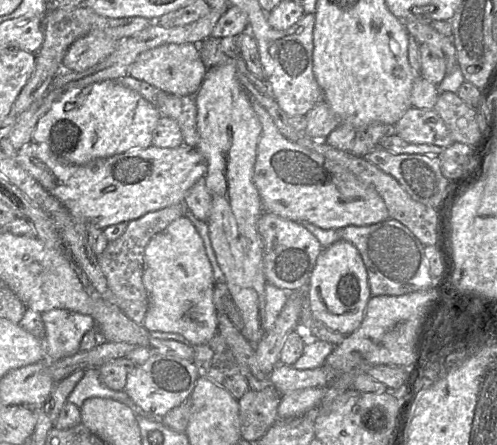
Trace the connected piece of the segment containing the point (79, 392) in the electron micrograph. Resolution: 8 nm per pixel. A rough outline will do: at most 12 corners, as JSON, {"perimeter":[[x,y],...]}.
{"perimeter":[[96,368],[85,370],[68,401],[80,408],[93,397],[113,399],[136,415],[150,417],[124,390],[102,384]]}

